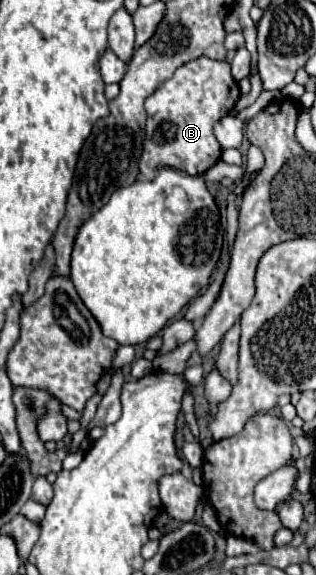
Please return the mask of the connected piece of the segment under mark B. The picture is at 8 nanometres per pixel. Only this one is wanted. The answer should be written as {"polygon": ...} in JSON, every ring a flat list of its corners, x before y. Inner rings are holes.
{"polygon":[[198,57,184,63,172,79,164,81,146,99,146,139,140,157,140,173,152,181,158,167,174,167,188,175,204,175,220,161,222,147,212,135,216,121,226,117,240,97,238,83,230,75,228,61]]}

